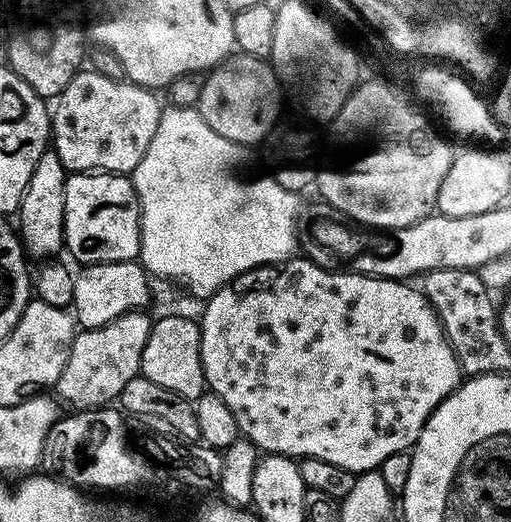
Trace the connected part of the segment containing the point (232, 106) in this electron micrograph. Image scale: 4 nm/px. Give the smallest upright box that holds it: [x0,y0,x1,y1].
[196,53,283,145]

